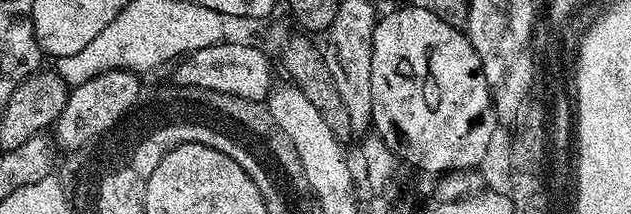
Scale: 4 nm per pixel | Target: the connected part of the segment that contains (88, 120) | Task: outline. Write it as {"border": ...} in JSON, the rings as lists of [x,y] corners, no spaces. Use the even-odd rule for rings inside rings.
{"border":[[[108,71],[99,73],[99,77],[91,77],[91,81],[83,81],[83,85],[72,88],[67,97],[67,105],[63,105],[63,113],[59,113],[55,124],[55,143],[65,151],[77,151],[89,142],[100,140],[105,130],[118,126],[120,119],[133,107],[133,102],[140,100],[143,86],[136,74],[131,71]]]}

